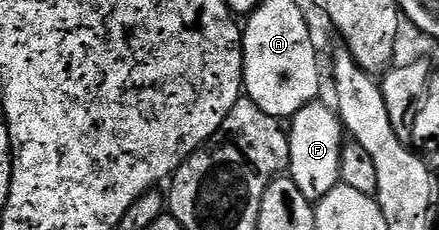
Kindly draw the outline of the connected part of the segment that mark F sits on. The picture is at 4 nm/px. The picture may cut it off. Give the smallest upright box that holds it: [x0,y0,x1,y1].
[289,100,345,204]

